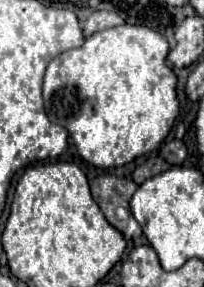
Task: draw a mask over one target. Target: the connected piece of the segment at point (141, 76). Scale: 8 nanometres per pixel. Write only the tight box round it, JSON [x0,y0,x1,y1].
[43,24,179,168]

